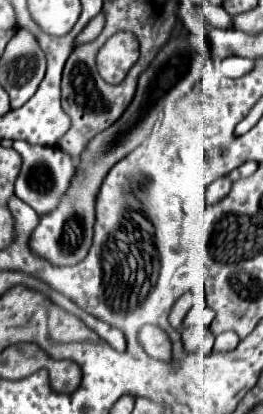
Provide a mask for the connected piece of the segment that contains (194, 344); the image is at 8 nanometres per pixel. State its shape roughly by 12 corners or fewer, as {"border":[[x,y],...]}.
{"border":[[181,327],[189,353],[211,351],[215,335],[209,327]]}

